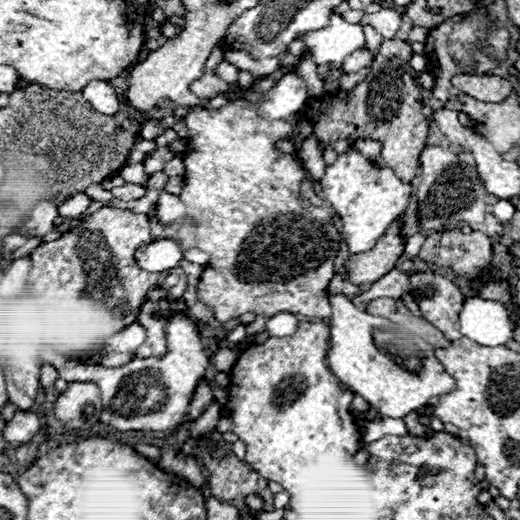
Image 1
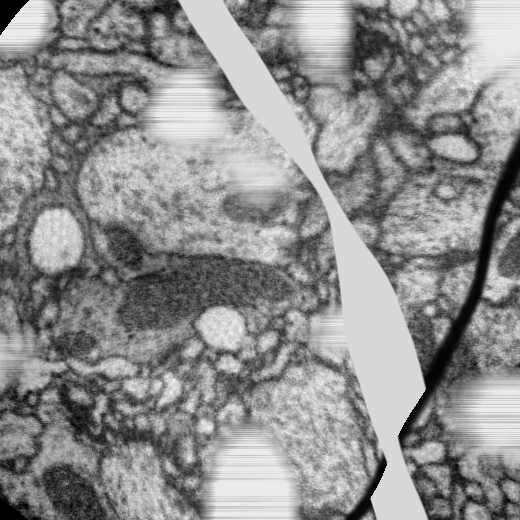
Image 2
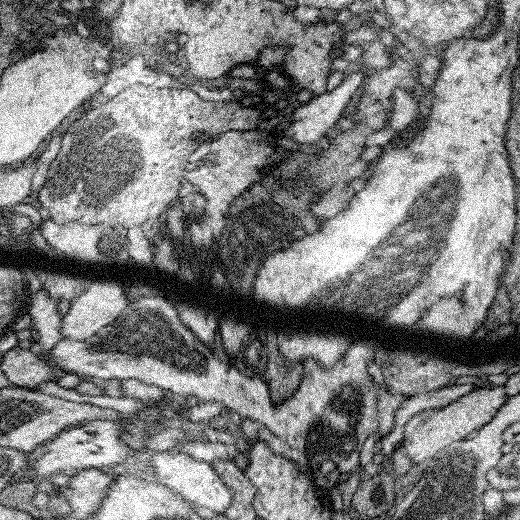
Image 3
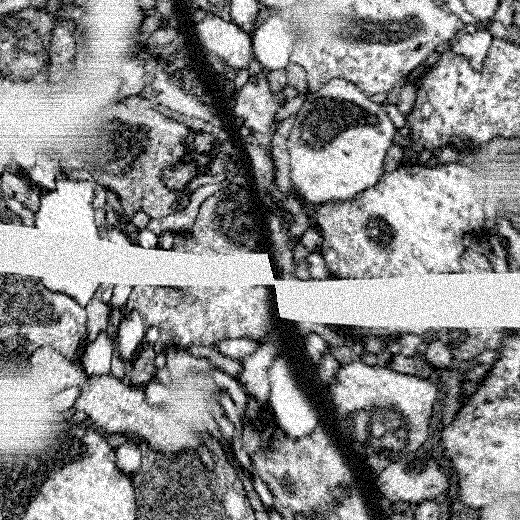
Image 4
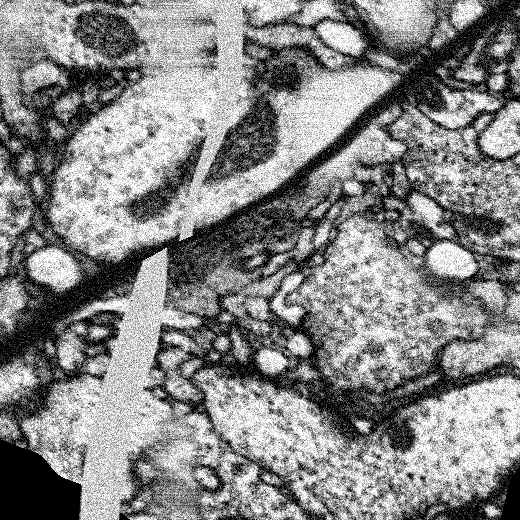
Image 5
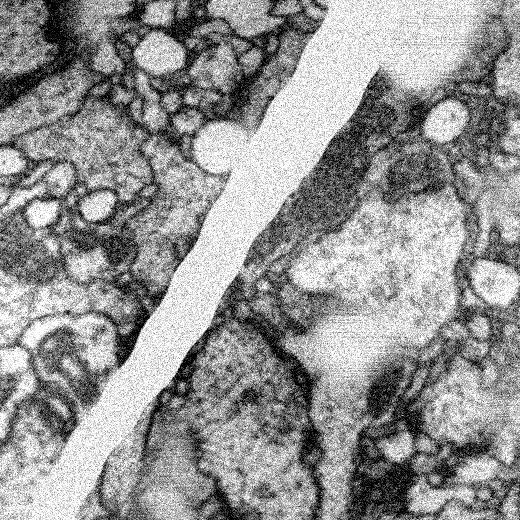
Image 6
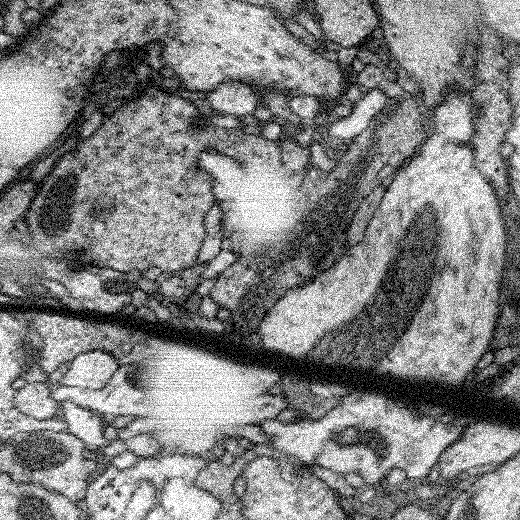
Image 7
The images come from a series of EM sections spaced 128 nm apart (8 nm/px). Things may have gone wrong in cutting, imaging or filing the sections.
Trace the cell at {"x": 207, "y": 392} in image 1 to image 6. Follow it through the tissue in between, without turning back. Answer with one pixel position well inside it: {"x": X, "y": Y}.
{"x": 157, "y": 433}

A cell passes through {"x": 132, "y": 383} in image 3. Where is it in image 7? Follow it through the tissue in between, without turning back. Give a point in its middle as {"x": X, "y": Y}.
{"x": 139, "y": 426}

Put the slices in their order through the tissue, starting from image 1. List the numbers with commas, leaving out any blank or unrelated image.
1, 4, 6, 2, 5, 7, 3

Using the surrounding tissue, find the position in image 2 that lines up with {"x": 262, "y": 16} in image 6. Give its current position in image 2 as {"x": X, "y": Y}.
{"x": 94, "y": 397}

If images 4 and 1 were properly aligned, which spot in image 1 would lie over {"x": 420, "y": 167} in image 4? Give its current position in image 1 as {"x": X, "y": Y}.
{"x": 351, "y": 450}

